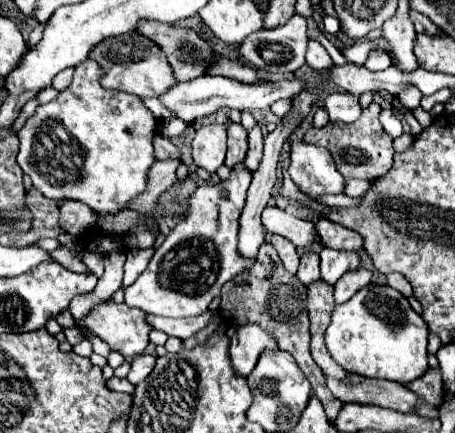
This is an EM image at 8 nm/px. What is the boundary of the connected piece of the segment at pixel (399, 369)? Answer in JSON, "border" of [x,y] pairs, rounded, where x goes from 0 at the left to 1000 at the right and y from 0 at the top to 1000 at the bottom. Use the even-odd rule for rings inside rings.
{"border":[[[804,658],[796,663],[774,691],[765,691],[752,704],[738,704],[730,723],[730,746],[716,760],[716,801],[730,820],[730,829],[752,843],[765,861],[782,861],[791,871],[809,875],[848,875],[870,880],[879,889],[897,889],[901,880],[927,871],[941,857],[941,751],[936,741],[901,709],[897,691],[853,663],[853,658]]]}

